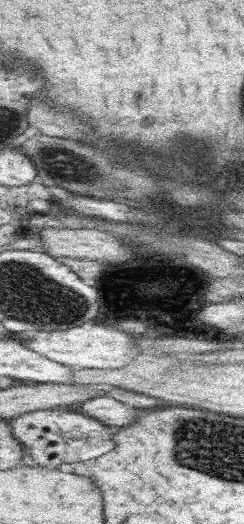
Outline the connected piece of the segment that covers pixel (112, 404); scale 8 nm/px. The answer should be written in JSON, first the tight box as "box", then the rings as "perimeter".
{"box":[80,396,144,427],"perimeter":[[[102,396],[99,398],[89,399],[80,403],[82,413],[87,416],[99,417],[101,422],[108,425],[127,427],[132,425],[144,413],[142,409],[136,409],[134,416],[126,413],[125,404],[116,399]]]}

